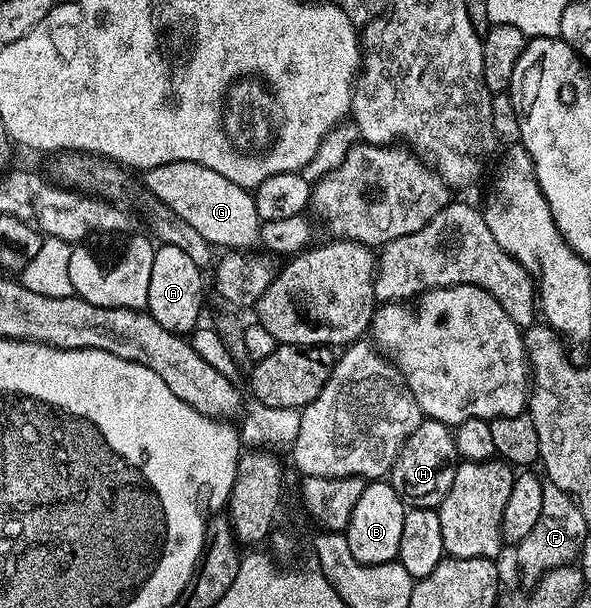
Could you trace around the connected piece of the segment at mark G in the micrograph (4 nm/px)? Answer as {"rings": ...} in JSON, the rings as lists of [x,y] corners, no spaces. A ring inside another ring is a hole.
{"rings":[[[170,161],[143,171],[149,192],[161,205],[169,207],[178,218],[190,224],[211,245],[226,250],[257,247],[260,242],[261,218],[255,195],[244,186],[232,183],[226,176],[196,161]]]}

